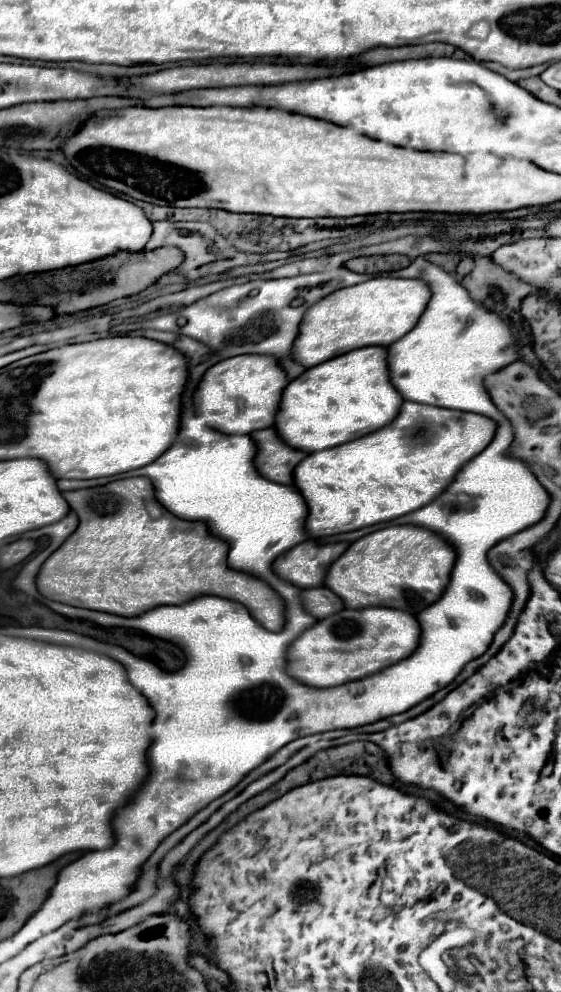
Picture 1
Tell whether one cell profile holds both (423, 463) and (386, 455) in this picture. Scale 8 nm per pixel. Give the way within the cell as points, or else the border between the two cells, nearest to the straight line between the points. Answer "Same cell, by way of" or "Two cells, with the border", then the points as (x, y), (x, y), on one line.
Same cell, by way of (422, 465), (410, 465), (392, 463)

